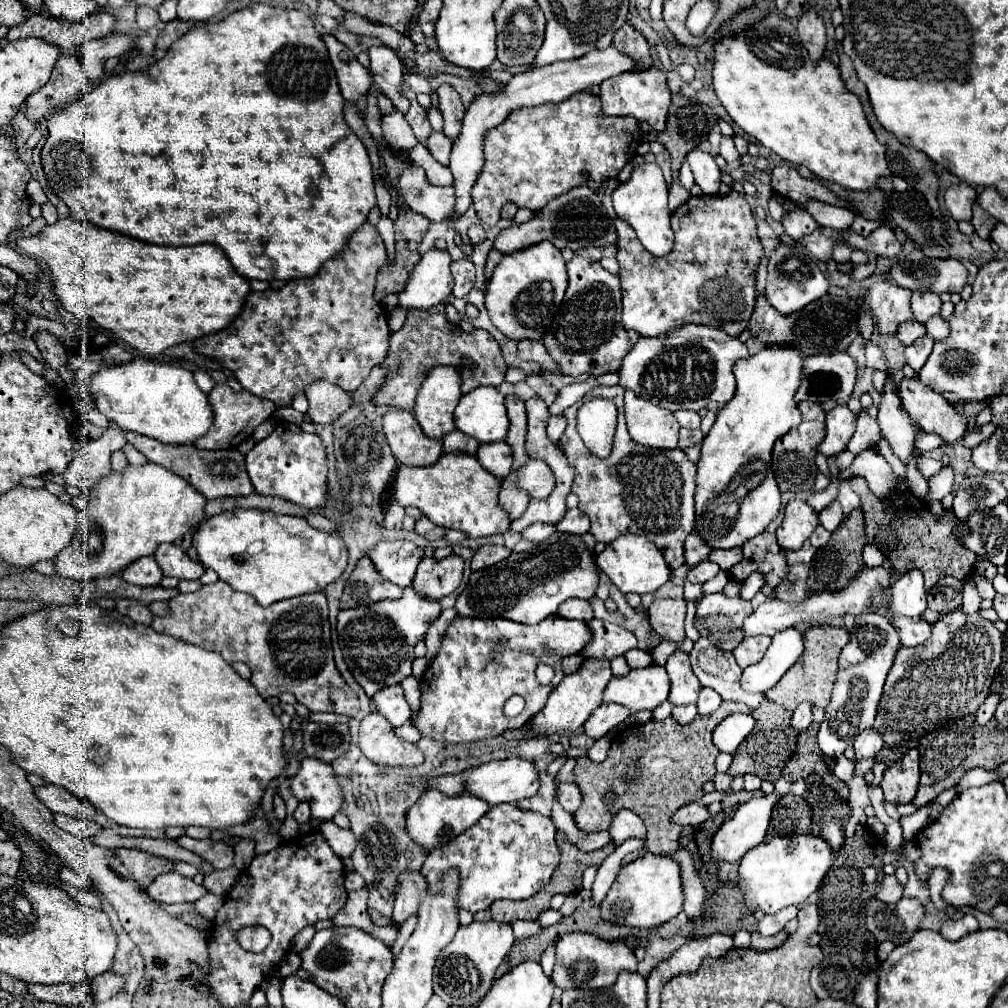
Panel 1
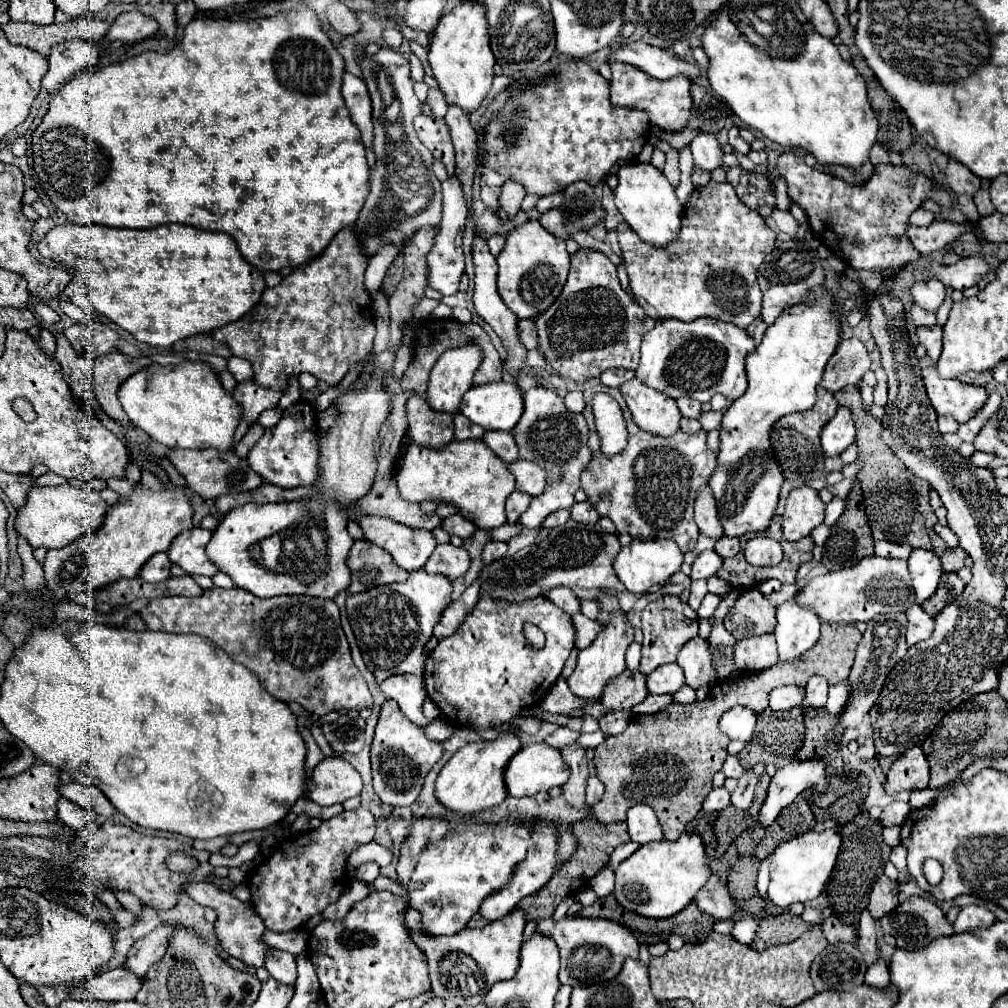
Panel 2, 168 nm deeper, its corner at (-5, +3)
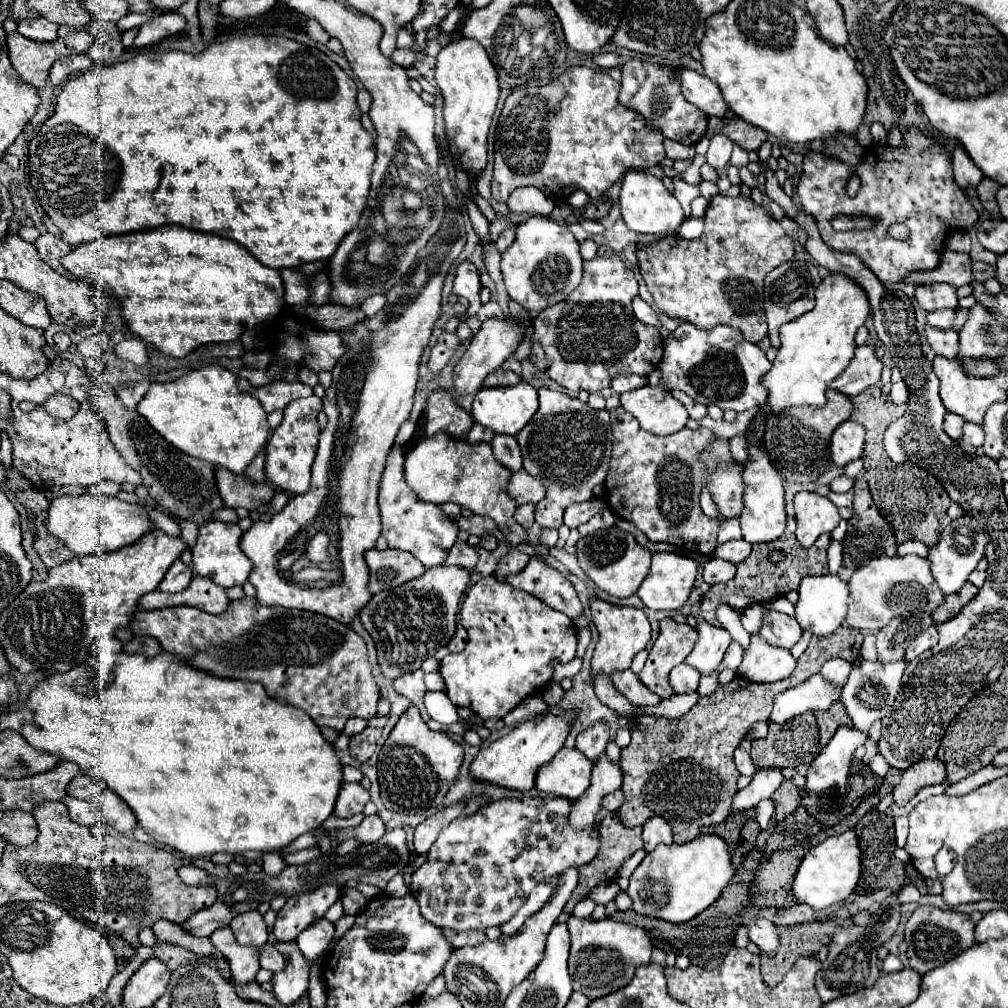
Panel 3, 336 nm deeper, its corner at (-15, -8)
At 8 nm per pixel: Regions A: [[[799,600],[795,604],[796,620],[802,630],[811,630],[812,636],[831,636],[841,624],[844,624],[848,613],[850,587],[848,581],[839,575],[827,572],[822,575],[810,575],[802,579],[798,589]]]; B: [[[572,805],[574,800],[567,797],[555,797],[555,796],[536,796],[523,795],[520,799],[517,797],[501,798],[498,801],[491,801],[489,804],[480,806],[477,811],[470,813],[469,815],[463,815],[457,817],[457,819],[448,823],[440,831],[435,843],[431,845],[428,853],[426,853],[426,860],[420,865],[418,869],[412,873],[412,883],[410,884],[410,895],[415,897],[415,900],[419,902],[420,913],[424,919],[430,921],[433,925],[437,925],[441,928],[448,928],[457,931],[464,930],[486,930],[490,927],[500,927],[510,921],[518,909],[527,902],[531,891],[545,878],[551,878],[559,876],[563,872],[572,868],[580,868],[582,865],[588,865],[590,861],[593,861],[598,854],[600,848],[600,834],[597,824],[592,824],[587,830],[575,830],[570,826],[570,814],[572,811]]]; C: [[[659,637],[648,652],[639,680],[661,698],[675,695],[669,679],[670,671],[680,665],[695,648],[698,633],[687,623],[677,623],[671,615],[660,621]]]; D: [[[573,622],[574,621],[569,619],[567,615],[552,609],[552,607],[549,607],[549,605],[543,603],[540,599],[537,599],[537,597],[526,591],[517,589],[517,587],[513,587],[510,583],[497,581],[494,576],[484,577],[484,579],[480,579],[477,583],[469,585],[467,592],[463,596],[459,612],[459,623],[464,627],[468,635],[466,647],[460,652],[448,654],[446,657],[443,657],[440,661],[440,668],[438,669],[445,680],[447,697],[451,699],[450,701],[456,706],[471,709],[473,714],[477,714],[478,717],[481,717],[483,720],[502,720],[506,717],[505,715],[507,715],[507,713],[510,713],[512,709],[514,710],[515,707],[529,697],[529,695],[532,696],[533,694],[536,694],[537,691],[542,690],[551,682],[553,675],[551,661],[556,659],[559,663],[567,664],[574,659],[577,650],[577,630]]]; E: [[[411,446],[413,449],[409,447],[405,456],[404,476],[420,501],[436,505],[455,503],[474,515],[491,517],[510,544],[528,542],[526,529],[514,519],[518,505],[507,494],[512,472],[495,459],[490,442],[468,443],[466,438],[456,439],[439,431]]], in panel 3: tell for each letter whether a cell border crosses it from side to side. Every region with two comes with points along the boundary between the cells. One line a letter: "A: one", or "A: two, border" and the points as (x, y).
A: one
B: one
C: one
D: one
E: one

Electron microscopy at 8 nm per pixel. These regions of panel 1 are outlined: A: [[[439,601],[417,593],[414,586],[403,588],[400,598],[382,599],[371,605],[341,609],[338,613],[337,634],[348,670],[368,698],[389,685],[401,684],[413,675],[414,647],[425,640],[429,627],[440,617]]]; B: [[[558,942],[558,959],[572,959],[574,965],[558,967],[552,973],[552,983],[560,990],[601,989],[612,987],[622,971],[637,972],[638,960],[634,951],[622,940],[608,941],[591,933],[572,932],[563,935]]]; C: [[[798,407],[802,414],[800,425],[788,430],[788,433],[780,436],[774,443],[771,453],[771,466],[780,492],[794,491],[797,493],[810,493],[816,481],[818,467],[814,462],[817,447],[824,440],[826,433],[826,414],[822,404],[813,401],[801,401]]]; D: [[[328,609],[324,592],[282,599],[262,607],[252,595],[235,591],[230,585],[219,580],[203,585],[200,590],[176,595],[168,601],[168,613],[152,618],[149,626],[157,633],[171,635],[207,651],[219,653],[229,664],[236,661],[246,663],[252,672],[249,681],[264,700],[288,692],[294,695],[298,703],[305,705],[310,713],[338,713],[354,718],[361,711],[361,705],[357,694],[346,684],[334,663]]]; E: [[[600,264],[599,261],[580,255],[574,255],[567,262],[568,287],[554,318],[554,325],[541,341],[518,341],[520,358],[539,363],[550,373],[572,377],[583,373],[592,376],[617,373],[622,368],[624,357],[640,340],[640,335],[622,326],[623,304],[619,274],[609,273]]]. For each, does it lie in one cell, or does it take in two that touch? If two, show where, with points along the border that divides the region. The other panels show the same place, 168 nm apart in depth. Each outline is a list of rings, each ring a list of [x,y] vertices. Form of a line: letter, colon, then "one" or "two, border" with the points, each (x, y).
A: one
B: one
C: one
D: one
E: two, border (541, 339), (545, 351), (553, 360), (559, 372)

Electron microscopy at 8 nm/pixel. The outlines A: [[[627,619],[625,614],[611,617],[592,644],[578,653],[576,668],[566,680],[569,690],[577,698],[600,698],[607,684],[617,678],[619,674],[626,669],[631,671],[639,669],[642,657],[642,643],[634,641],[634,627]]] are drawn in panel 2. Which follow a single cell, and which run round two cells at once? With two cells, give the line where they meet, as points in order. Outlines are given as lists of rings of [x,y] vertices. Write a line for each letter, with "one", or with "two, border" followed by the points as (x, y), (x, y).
A: two, border (633, 640), (625, 651), (626, 668)

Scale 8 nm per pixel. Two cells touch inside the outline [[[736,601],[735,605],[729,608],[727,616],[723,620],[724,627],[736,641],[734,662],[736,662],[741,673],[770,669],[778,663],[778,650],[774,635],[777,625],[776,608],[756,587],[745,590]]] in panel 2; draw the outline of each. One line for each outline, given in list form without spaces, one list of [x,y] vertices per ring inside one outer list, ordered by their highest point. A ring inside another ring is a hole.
[[[756,587],[745,590],[723,620],[735,641],[775,631],[776,608]]]
[[[774,632],[736,641],[734,662],[741,673],[762,671],[776,665],[778,663],[778,650]]]

